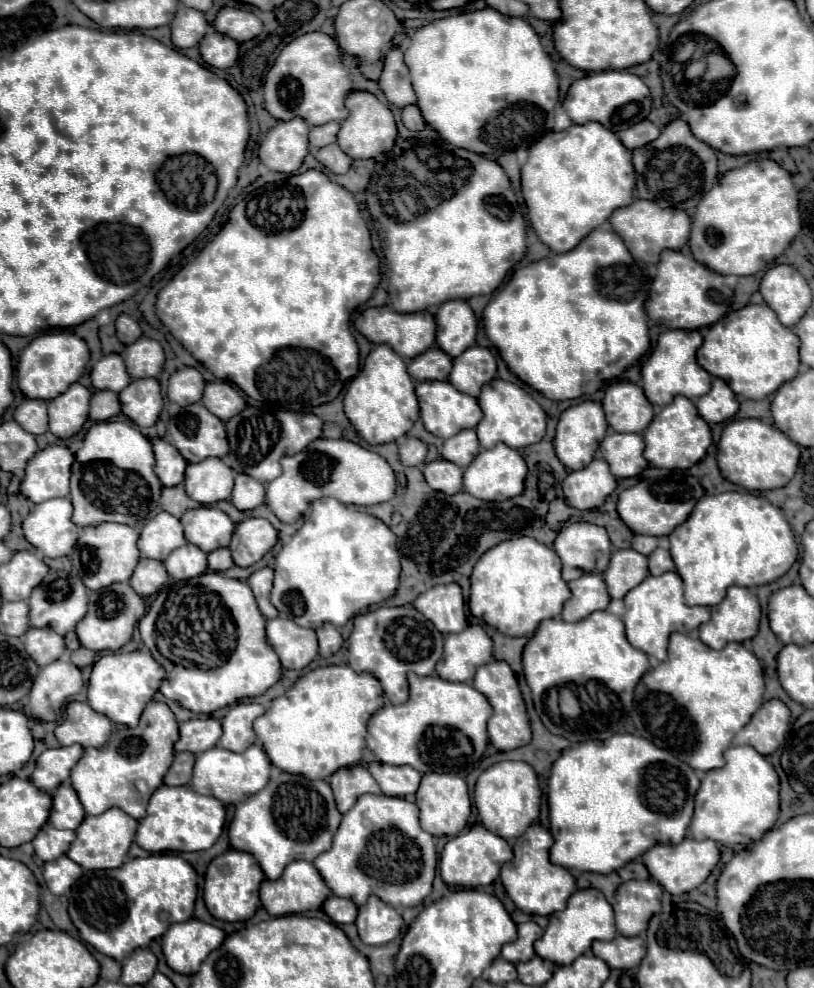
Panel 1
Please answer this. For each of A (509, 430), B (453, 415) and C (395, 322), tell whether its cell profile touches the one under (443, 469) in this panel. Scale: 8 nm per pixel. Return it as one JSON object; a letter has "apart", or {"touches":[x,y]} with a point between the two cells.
{"A":"apart","B":"apart","C":"apart"}

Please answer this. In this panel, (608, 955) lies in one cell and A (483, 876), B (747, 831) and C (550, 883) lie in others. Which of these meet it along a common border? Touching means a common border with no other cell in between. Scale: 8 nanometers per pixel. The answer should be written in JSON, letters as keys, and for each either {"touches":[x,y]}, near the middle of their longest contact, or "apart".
{"A":"apart","B":"apart","C":"apart"}

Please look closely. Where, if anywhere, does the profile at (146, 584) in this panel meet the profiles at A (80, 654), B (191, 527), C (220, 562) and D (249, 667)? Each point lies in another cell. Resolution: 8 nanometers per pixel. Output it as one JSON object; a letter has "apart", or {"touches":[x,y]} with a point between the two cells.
{"A":"apart","B":"apart","C":"apart","D":{"touches":[162,586]}}

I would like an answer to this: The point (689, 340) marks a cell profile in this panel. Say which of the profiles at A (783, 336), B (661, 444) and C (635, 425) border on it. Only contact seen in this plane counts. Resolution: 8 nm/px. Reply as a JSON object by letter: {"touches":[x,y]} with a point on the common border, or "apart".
{"A":{"touches":[698,362]},"B":{"touches":[677,397]},"C":{"touches":[644,393]}}

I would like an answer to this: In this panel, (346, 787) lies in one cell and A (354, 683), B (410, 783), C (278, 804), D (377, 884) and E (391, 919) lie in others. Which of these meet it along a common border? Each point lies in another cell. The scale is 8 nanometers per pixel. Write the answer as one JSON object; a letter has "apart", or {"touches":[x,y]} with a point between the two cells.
{"A":{"touches":[337,770]},"B":{"touches":[374,778]},"C":{"touches":[334,797]},"D":{"touches":[359,797]},"E":"apart"}

